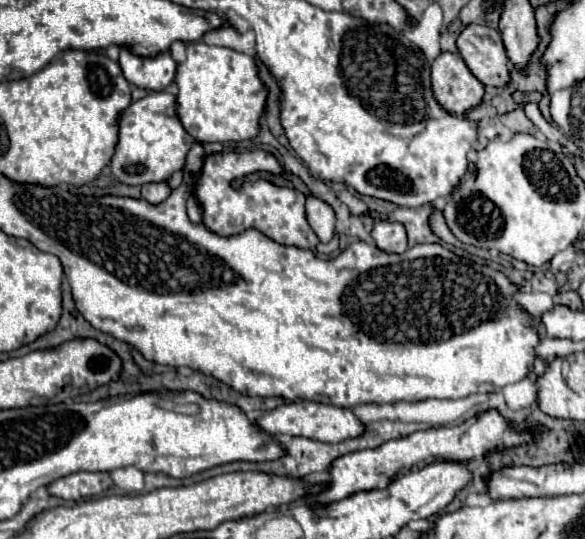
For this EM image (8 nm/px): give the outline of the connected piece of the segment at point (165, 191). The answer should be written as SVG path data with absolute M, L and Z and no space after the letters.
M168 182L148 183L142 186L141 197L152 205L158 205L171 193Z

